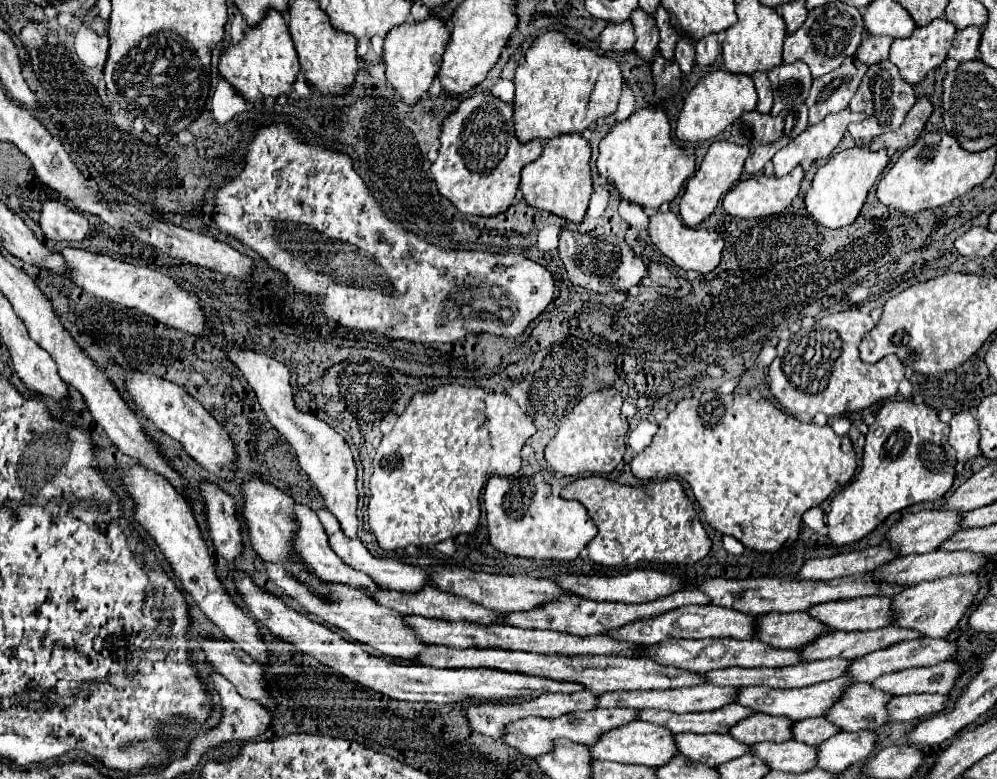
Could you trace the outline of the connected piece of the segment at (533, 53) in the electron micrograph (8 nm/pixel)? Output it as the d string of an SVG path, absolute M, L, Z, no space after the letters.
M544 32L534 40L526 50L526 64L520 64L516 70L516 98L514 98L514 116L516 138L526 144L534 138L550 140L560 134L582 134L588 128L594 128L600 118L608 118L616 112L620 94L622 94L622 74L620 66L612 58L602 58L594 50L574 46L560 32Z

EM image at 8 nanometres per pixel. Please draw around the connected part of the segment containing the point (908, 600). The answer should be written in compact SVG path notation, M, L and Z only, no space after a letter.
M962 574L962 576L944 576L938 580L926 580L916 586L908 586L904 592L894 596L892 610L896 614L896 626L912 628L922 632L928 638L946 638L952 628L962 620L968 606L976 600L980 590L978 574Z

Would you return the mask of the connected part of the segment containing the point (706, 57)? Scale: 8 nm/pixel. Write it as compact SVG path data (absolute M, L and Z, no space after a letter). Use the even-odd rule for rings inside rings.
M710 34L702 40L696 42L696 64L698 66L710 66L714 64L714 60L718 58L720 54L720 42L718 42L718 36L716 34Z

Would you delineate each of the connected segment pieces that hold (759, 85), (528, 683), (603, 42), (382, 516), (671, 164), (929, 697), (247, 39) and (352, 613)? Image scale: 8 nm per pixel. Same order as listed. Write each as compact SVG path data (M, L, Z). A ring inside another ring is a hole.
M756 72L756 74L752 74L752 80L754 80L756 94L758 94L756 110L762 112L762 114L768 114L770 108L772 108L772 90L770 90L770 84L768 84L768 76L762 74L762 72Z
M246 574L236 576L236 586L242 594L242 600L246 602L250 616L258 620L260 624L268 626L270 632L290 644L300 646L304 654L314 656L320 664L326 664L334 668L344 678L358 682L360 686L386 694L394 700L408 700L408 702L434 702L434 704L454 704L462 702L466 698L476 700L504 700L504 698L536 698L546 692L560 692L560 694L572 694L576 690L582 690L580 684L568 684L558 680L544 680L540 676L520 676L516 672L496 672L488 668L472 668L472 670L448 670L448 668L432 668L424 664L394 664L386 662L380 656L370 656L362 650L360 644L344 640L340 634L332 632L330 628L316 624L308 620L304 614L294 612L288 608L280 598L262 592Z
M626 20L624 24L608 24L600 34L600 48L604 52L630 52L632 50L632 24Z
M446 384L438 387L434 392L418 392L412 396L410 404L406 410L398 416L394 428L390 434L386 434L378 446L378 454L374 458L374 472L370 478L370 500L368 500L368 526L372 534L376 536L378 544L382 550L396 550L396 548L406 548L410 544L414 546L430 546L438 544L446 538L456 538L458 534L474 534L480 522L480 494L482 488L486 486L490 476L512 476L520 470L520 452L526 440L536 432L532 420L520 410L520 406L508 396L508 394L494 394L494 392L484 392L479 387L456 386L456 384Z
M642 108L634 112L628 120L614 124L610 134L606 134L598 146L596 170L618 190L620 200L638 204L642 208L660 208L664 202L672 202L684 180L692 176L696 162L694 156L686 156L680 146L670 138L670 122L662 108Z
M908 694L908 696L894 696L892 704L888 704L890 720L908 722L908 720L922 720L932 714L938 714L946 708L948 696L942 694Z
M270 10L258 26L250 28L244 34L244 38L238 44L230 44L228 52L220 56L218 72L246 102L288 96L300 72L300 64L296 60L296 48L292 44L282 14Z
M266 564L266 570L268 570L268 576L290 598L298 600L306 608L308 614L314 614L314 616L322 618L326 624L348 632L352 640L358 640L368 646L380 646L380 648L382 648L382 644L392 644L392 646L384 648L384 652L382 652L384 656L402 658L402 660L418 660L418 656L426 648L426 644L404 622L404 616L400 612L396 612L392 608L384 608L376 600L368 600L368 596L360 596L360 592L352 592L352 588L344 588L344 584L328 584L328 588L332 588L332 600L316 600L316 596L312 596L298 580L292 580L292 576L284 574L284 568L280 568L278 564Z

